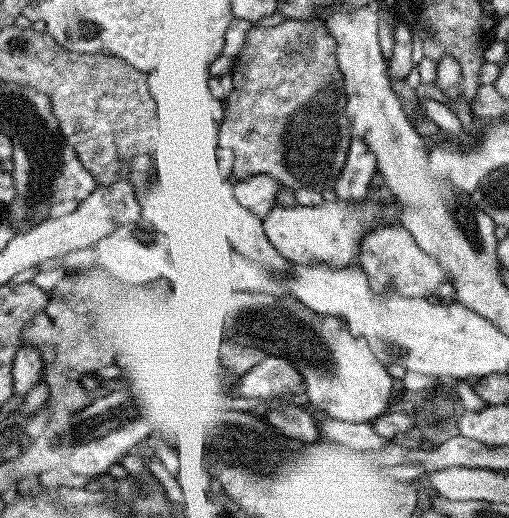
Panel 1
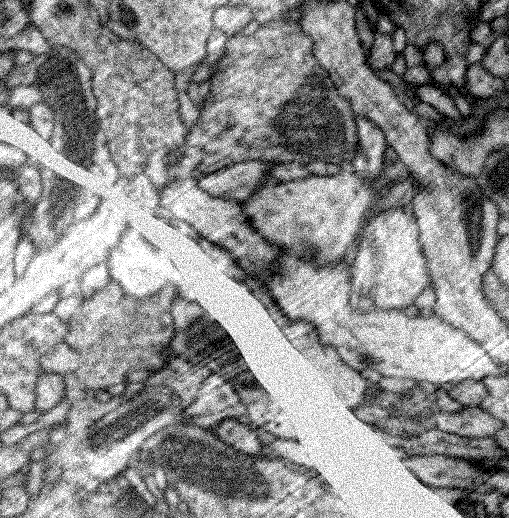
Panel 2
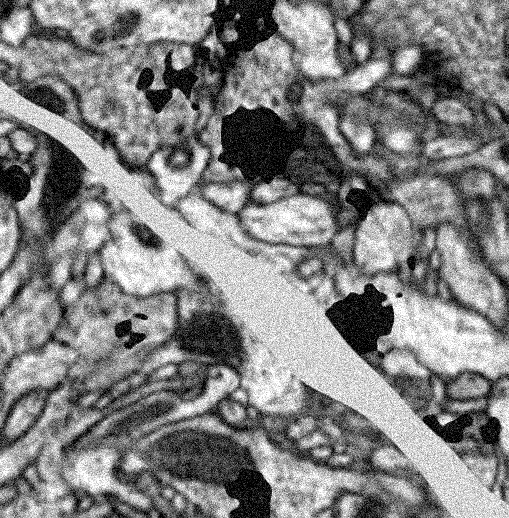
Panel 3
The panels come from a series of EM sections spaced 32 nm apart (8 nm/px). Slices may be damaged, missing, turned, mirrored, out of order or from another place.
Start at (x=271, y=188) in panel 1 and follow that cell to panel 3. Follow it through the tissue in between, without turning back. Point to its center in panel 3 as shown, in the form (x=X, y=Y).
(x=231, y=197)

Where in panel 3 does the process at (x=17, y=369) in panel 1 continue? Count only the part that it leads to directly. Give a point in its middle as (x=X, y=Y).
(x=26, y=413)

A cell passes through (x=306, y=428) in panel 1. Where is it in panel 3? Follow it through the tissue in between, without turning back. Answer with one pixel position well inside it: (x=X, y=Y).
(x=235, y=414)

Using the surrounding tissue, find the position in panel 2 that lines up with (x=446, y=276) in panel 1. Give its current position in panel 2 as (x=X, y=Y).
(x=433, y=282)

